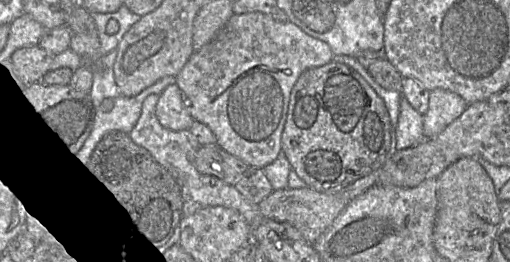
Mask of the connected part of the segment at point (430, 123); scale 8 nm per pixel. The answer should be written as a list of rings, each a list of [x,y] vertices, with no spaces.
[[[437,88],[430,91],[429,106],[423,115],[425,139],[434,139],[467,109],[468,104],[458,94]]]

